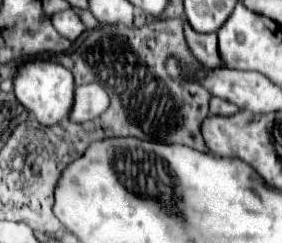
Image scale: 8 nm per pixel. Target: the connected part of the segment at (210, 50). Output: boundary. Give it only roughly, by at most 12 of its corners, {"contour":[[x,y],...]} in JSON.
{"contour":[[183,19],[187,47],[205,67],[221,67],[217,33],[197,33]]}

